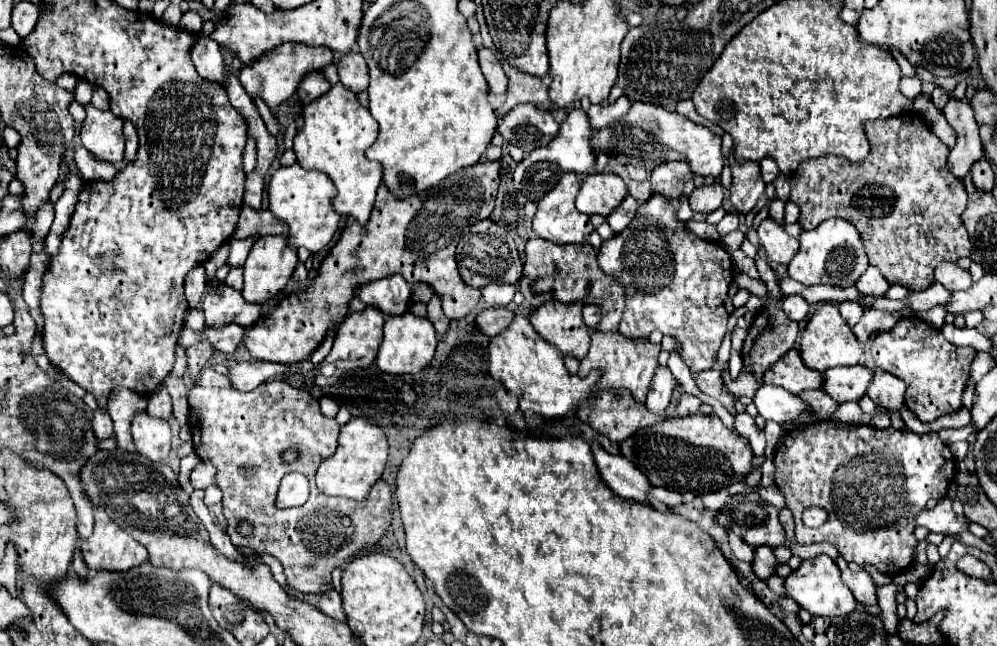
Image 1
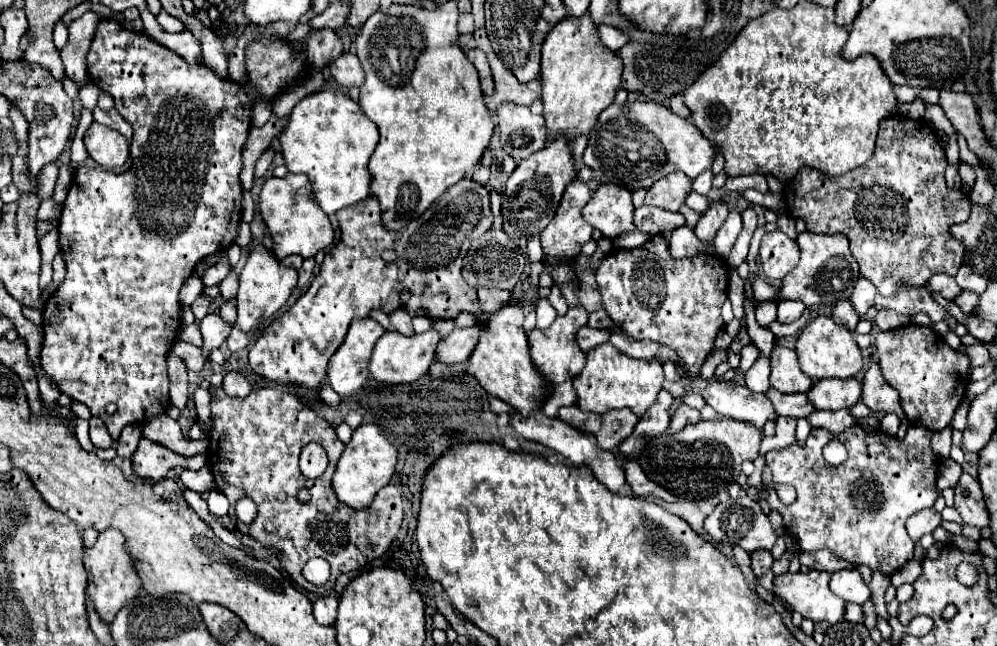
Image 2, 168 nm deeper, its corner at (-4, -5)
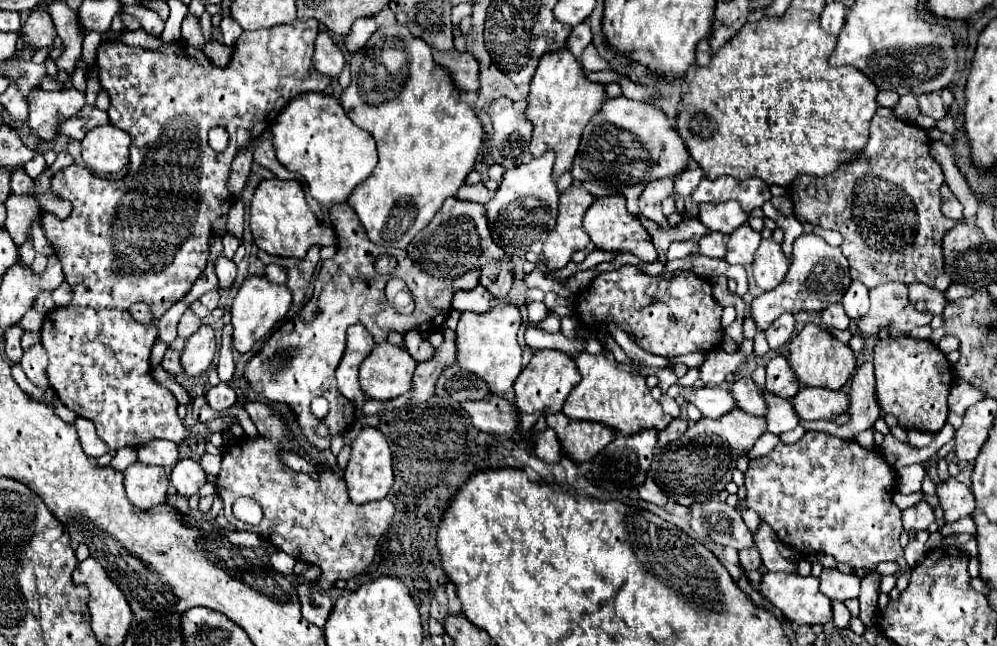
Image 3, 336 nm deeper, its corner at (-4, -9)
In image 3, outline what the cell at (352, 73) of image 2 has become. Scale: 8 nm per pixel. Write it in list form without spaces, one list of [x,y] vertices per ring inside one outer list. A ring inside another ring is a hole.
[[[322,31],[316,35],[314,41],[314,61],[312,65],[330,77],[338,77],[344,67],[344,53],[340,51],[338,43],[330,37],[330,33]]]

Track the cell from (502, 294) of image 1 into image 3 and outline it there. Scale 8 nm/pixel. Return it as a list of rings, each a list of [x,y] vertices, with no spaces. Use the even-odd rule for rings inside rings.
[[[476,285],[474,289],[468,291],[456,291],[452,297],[452,309],[458,311],[468,309],[474,313],[484,313],[490,309],[490,293],[482,285]]]

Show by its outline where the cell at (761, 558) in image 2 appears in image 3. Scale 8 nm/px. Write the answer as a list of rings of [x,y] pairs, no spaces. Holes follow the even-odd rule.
[[[756,547],[740,549],[738,557],[740,557],[740,565],[744,567],[744,571],[754,571],[754,569],[758,569],[762,565],[762,559],[760,559],[760,553],[758,553]]]

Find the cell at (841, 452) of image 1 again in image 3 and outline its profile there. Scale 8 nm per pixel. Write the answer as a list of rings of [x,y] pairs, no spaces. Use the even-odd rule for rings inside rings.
[[[806,431],[796,443],[778,443],[770,453],[750,459],[746,471],[746,505],[774,529],[780,543],[794,551],[802,555],[830,553],[836,561],[848,563],[850,567],[872,569],[882,561],[896,561],[904,553],[898,543],[902,523],[900,509],[892,501],[894,487],[894,469],[878,451],[868,451],[856,441],[844,441],[828,433]]]

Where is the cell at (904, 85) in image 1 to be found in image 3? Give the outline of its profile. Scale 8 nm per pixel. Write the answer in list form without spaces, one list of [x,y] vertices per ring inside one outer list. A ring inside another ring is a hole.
[[[880,91],[880,93],[876,95],[876,103],[878,103],[880,107],[892,107],[892,105],[898,103],[898,95],[896,95],[894,91]]]

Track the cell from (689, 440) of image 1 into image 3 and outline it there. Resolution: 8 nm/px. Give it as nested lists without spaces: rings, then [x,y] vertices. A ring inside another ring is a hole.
[[[732,409],[720,419],[702,417],[690,423],[686,433],[672,445],[658,447],[652,463],[652,477],[658,487],[670,499],[680,499],[680,505],[688,505],[696,499],[704,501],[724,491],[726,483],[732,481],[736,459],[748,455],[758,437],[766,431],[766,419],[750,415],[742,409]]]

